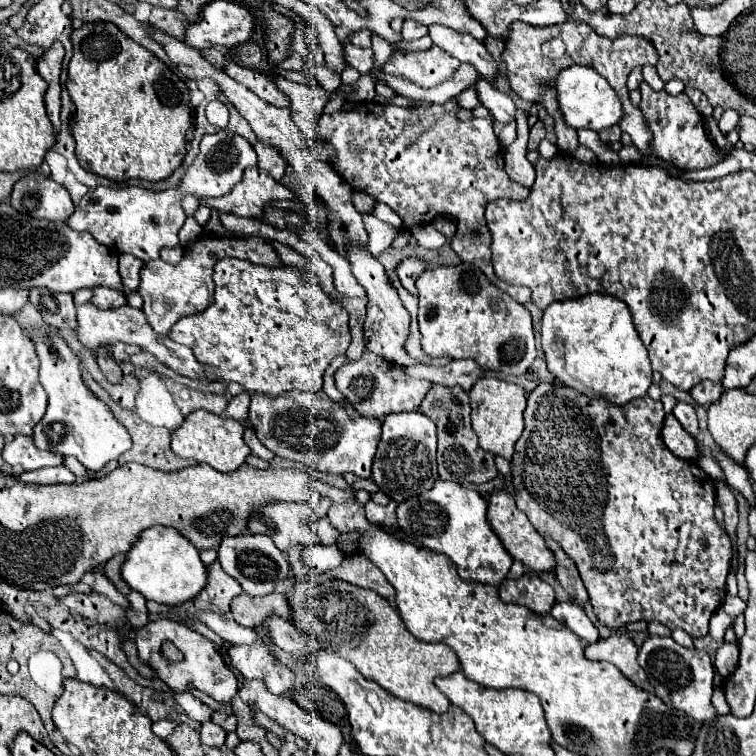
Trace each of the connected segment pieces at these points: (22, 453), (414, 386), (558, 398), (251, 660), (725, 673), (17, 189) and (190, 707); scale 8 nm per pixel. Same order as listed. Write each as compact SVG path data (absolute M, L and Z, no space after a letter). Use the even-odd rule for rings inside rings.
M18 435L12 441L6 443L4 447L4 459L14 467L22 471L32 471L32 469L42 469L42 467L54 467L62 465L64 457L58 453L50 451L38 451L34 447L32 437Z
M372 351L362 353L358 361L346 363L334 373L334 381L338 391L354 405L354 409L362 415L370 417L382 417L388 413L402 413L402 411L416 411L422 397L430 391L430 381L416 379L406 375L402 369L396 367L396 363L382 359L380 355L374 355Z
M540 383L534 391L528 393L528 407L524 411L524 433L516 443L516 453L512 457L512 483L514 483L514 497L516 505L534 529L542 535L550 535L560 543L560 547L570 555L580 571L580 577L586 585L586 591L590 595L590 603L594 607L596 617L610 629L620 629L626 623L634 621L658 621L666 625L668 629L684 629L688 635L694 639L704 637L708 633L708 621L712 613L724 603L726 597L726 575L730 571L730 561L732 561L732 545L728 535L716 525L714 519L714 505L716 505L716 495L714 495L714 483L712 479L692 461L678 459L668 447L662 443L660 437L660 427L664 423L664 409L660 401L652 401L648 395L642 399L636 399L632 403L626 403L622 407L608 403L606 399L594 399L586 397L582 393L576 393L570 387L556 387L554 383ZM702 539L708 541L708 547L702 547Z
M266 643L234 645L230 647L228 655L242 677L264 681L266 687L276 695L286 693L294 685L294 673L288 667L276 663Z
M723 643L716 651L716 659L714 659L714 668L723 678L728 678L738 667L738 653L740 653L740 645L738 643Z
M28 173L14 185L10 205L20 213L48 221L66 221L74 211L64 185L40 173Z
M172 691L172 697L174 697L176 703L186 711L186 715L188 715L190 719L196 719L196 721L200 721L200 723L210 721L212 709L210 709L208 705L200 703L192 693L188 693L188 691Z

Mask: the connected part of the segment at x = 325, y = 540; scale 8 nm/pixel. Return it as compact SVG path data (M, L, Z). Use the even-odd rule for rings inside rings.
M318 519L318 541L322 545L336 545L340 531L330 525L328 519Z

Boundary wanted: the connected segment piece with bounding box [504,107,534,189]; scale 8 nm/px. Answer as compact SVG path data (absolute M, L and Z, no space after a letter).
M516 109L516 123L518 123L518 139L506 149L504 153L504 163L506 163L506 173L510 175L512 181L532 187L534 183L534 167L526 159L526 143L528 143L528 125L526 125L528 113L524 109Z

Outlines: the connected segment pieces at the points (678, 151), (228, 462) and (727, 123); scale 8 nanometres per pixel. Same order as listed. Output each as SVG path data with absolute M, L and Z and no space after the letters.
M640 83L642 91L642 103L640 109L648 121L648 127L654 135L652 139L652 151L658 159L666 161L668 165L680 169L680 171L690 171L690 169L708 169L716 165L722 159L720 149L710 141L702 115L694 107L694 103L688 99L686 93L680 95L670 95L666 91L654 91L648 83Z
M204 409L190 413L184 423L172 433L172 451L178 457L206 463L218 471L236 471L250 455L250 447L244 443L244 425L226 415L214 415Z
M724 111L722 117L720 117L720 121L718 121L720 131L722 131L722 133L730 133L730 131L734 131L738 119L740 119L740 117L738 117L734 111Z

